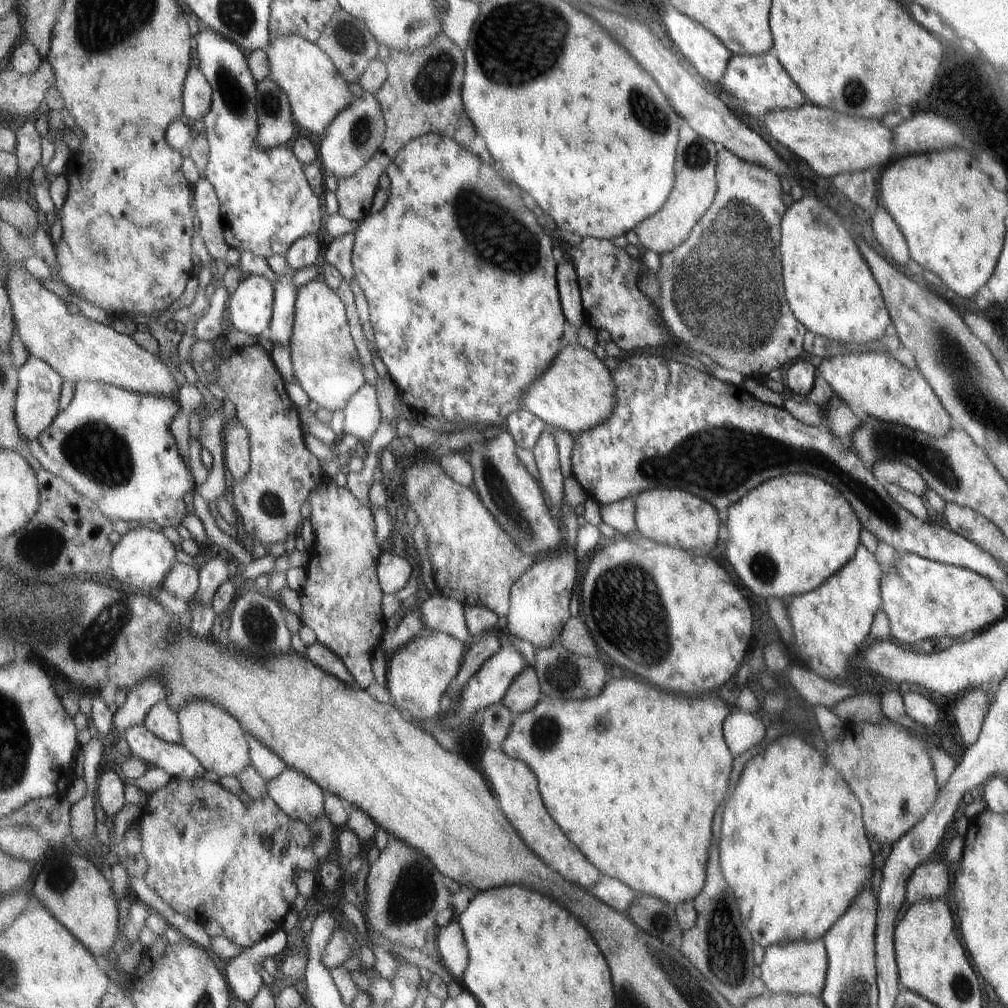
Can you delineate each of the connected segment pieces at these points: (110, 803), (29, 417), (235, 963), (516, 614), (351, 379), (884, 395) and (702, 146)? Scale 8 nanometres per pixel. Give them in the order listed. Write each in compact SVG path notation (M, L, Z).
M108 765L103 771L99 784L99 802L110 823L128 802L127 783L124 783L120 774L114 771L111 765Z
M31 355L25 361L20 368L20 373L21 387L17 396L17 421L22 434L28 442L31 442L40 438L40 435L55 423L56 417L61 413L61 400L66 379L54 366L36 355Z
M280 928L262 942L239 954L227 967L227 978L234 996L241 1004L251 1005L258 998L266 980L262 976L262 967L266 958L275 953L284 952L290 944L288 932Z
M567 497L564 498L561 508L564 520L561 523L566 534L566 548L558 556L536 563L513 588L508 629L515 637L532 642L536 648L552 648L560 643L566 624L572 620L572 595L579 581L577 546L581 528L574 507Z
M314 279L299 290L295 320L291 344L294 377L321 408L345 411L350 400L368 384L346 303L328 282Z
M886 352L850 353L822 359L819 371L831 389L853 411L862 410L880 422L900 424L932 438L946 436L952 420L932 388L916 369L909 369Z
M688 122L682 125L682 144L678 150L677 187L669 203L656 216L645 220L635 230L645 244L645 249L652 249L660 255L674 252L693 234L694 228L710 208L717 191L715 170L718 149L719 146L713 141L706 140L706 137L696 132Z

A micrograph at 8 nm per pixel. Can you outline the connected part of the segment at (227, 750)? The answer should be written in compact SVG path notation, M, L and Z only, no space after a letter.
M192 698L177 711L182 722L182 745L191 750L207 768L210 776L240 776L254 764L245 725L218 702L208 698Z

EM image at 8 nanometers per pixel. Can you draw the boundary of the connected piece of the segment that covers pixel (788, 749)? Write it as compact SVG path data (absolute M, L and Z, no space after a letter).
M789 731L777 738L762 754L754 757L745 765L741 772L739 783L734 792L731 792L730 800L727 800L719 821L719 848L721 854L721 868L725 874L725 880L729 882L737 896L737 902L742 916L742 924L748 928L752 940L766 948L771 944L778 944L794 940L818 940L846 914L846 910L854 904L854 898L872 883L871 877L874 870L874 853L876 848L867 838L863 823L863 814L860 801L850 790L842 774L827 762L827 759L818 750L802 739L800 731Z

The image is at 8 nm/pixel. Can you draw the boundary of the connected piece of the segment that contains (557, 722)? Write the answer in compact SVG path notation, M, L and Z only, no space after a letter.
M614 677L609 679L605 691L596 698L564 700L545 694L534 710L516 716L512 732L501 748L516 760L524 760L530 768L534 768L534 772L538 774L538 780L541 781L542 794L550 812L570 838L578 844L578 848L585 852L585 855L601 869L603 874L625 882L642 895L659 898L675 907L678 904L698 900L706 886L706 866L708 866L708 855L712 846L710 826L718 804L724 800L730 770L732 770L732 760L734 760L722 734L722 724L726 718L728 718L728 708L718 698L686 698L686 696L676 698L674 694L662 692L640 680Z

